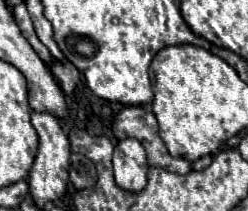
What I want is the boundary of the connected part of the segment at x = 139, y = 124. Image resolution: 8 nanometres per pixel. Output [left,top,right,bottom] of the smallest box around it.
[113,106,191,174]

